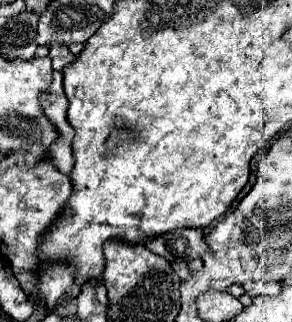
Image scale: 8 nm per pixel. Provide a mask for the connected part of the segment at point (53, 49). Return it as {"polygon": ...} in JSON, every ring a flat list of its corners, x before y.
{"polygon":[[50,44,48,46,50,50,50,58,52,58,52,68,54,70,62,70,64,66,68,66,76,56,68,50,68,46,62,46,62,44]]}

